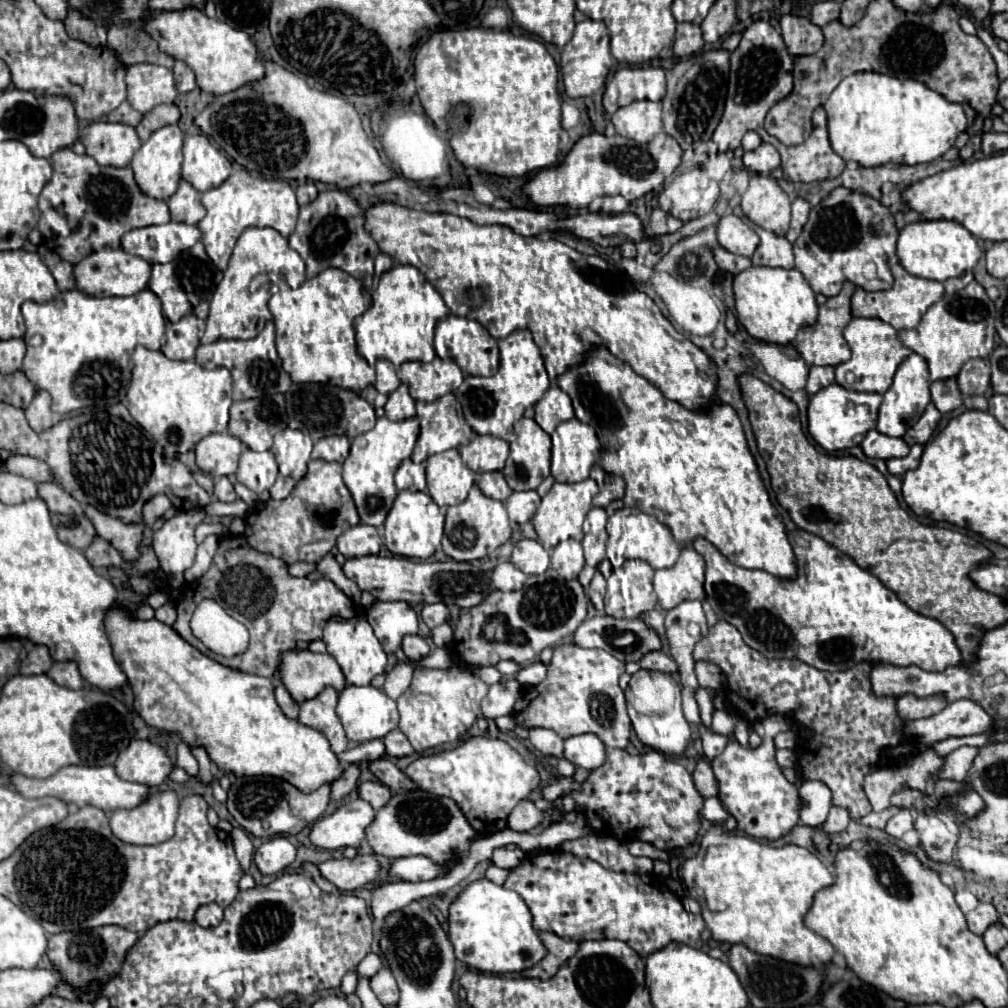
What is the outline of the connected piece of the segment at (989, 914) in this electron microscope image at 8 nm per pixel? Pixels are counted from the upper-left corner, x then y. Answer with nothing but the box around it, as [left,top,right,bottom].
[965,902,997,934]

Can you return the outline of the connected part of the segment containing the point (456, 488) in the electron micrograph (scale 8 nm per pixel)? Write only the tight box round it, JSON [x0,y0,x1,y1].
[425,450,475,508]

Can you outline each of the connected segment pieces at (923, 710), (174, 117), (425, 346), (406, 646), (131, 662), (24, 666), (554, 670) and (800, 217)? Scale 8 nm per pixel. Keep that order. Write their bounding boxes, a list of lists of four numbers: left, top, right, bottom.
[[897,696,945,720],[137,104,179,142],[355,264,449,366],[401,634,431,660],[105,608,343,792],[19,646,53,676],[513,642,631,748],[787,198,809,242]]

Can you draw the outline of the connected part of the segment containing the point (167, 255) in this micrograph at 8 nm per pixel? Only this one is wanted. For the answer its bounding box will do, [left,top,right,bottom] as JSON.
[121,222,201,264]

